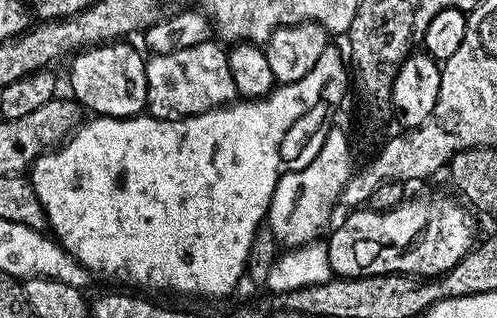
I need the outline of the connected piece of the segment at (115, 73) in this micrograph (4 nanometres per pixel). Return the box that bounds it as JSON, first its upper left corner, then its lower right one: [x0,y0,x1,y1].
[70,39,148,117]

